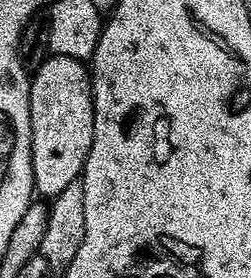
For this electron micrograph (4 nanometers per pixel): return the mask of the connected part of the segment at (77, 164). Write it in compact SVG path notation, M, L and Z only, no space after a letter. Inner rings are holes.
M59 54L47 57L47 62L43 64L42 67L39 68L38 71L33 71L32 77L30 79L30 115L32 116L32 172L34 173L34 188L35 191L43 199L52 200L57 196L60 192L64 192L64 188L68 188L68 184L72 184L73 182L79 181L82 177L82 169L84 168L84 164L88 160L88 152L92 148L92 132L94 131L94 90L90 87L90 72L85 61L76 59L76 58L69 58L68 56L60 56Z

